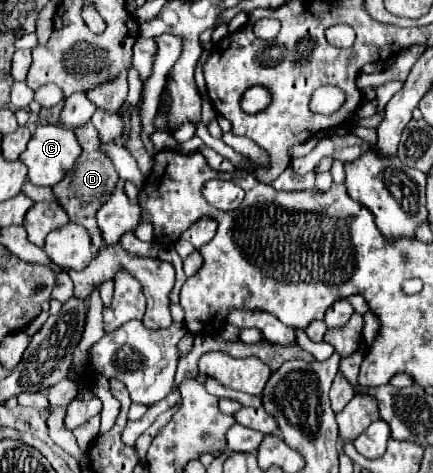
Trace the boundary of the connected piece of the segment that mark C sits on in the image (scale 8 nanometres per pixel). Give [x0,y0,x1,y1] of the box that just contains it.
[21,125,79,187]

